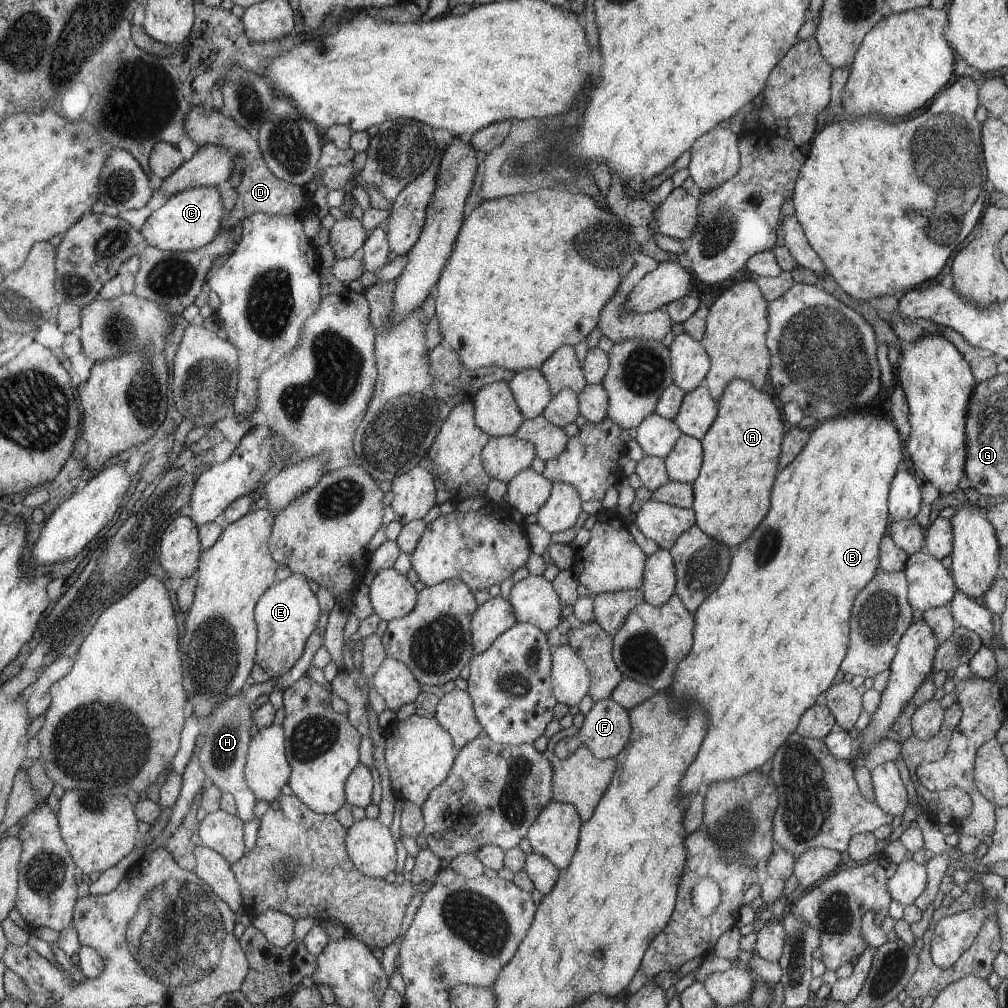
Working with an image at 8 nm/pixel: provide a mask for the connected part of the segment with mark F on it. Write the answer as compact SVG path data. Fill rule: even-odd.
M615 699L595 702L576 734L576 742L591 749L596 758L616 758L631 742L630 712Z

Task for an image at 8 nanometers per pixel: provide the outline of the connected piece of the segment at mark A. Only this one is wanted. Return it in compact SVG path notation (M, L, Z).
M736 378L718 399L718 416L701 440L703 468L693 482L695 524L706 534L734 549L742 544L770 510L770 488L778 474L784 422L768 391Z

